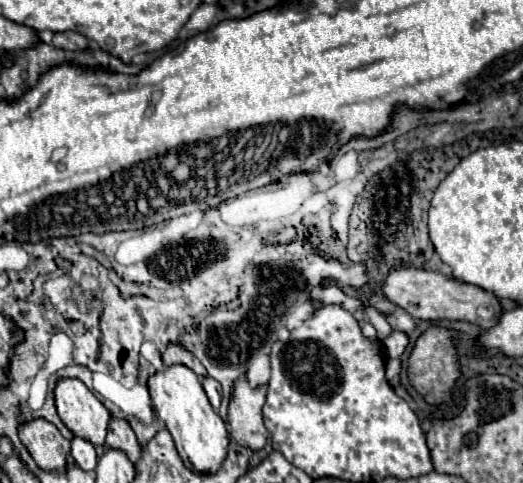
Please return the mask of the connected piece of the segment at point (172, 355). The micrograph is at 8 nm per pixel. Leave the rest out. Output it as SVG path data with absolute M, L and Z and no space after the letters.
M169 342L167 348L163 350L163 364L185 364L193 372L197 372L199 376L205 376L205 368L195 358L195 354L191 354L181 344L175 344L175 342Z

